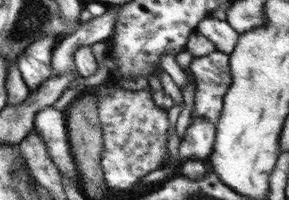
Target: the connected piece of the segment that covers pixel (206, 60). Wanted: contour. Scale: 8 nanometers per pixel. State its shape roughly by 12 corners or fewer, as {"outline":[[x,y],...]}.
{"outline":[[229,54],[194,57],[192,119],[216,124],[232,82]]}

